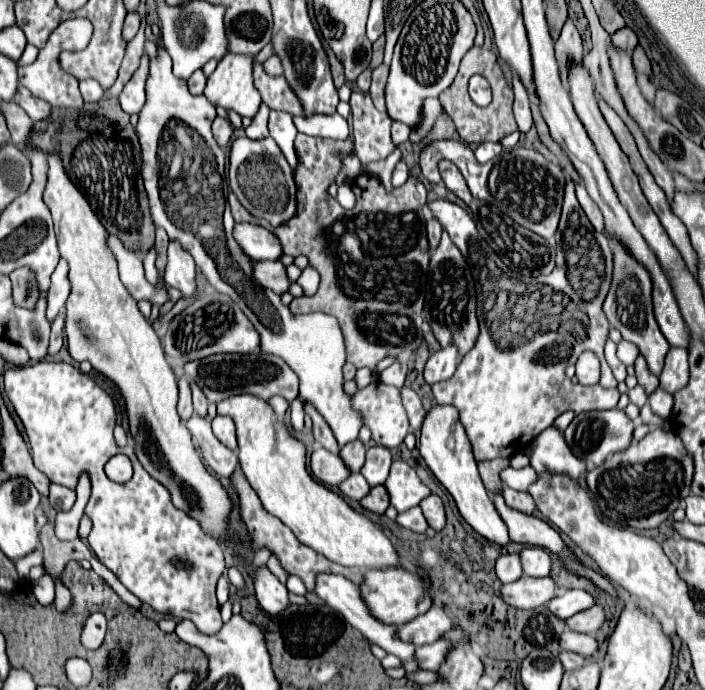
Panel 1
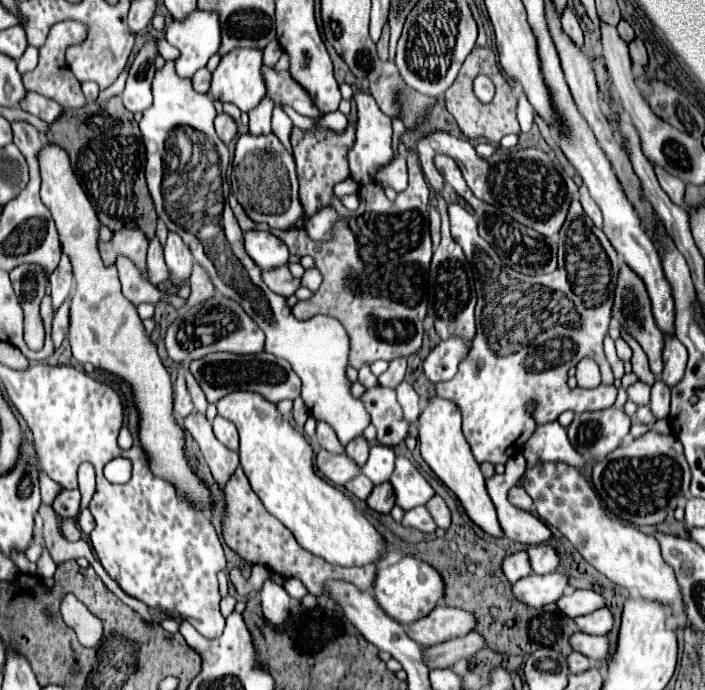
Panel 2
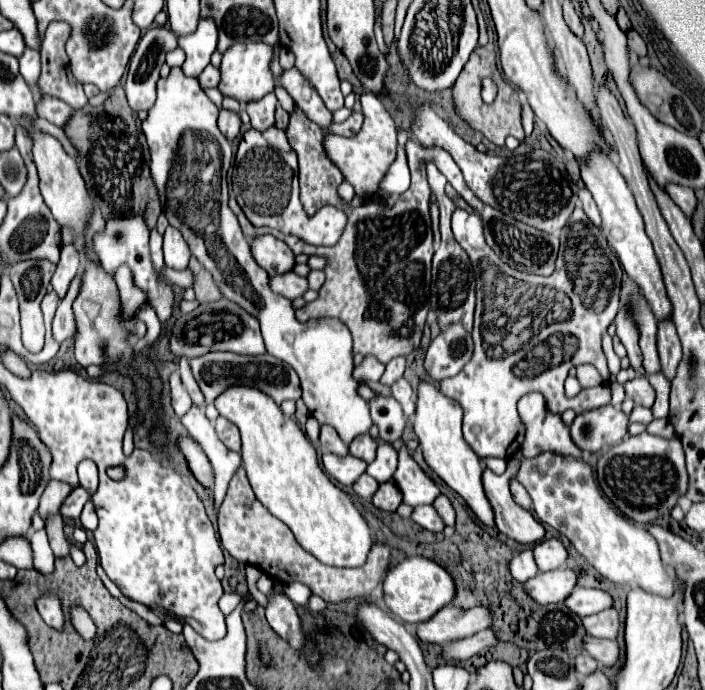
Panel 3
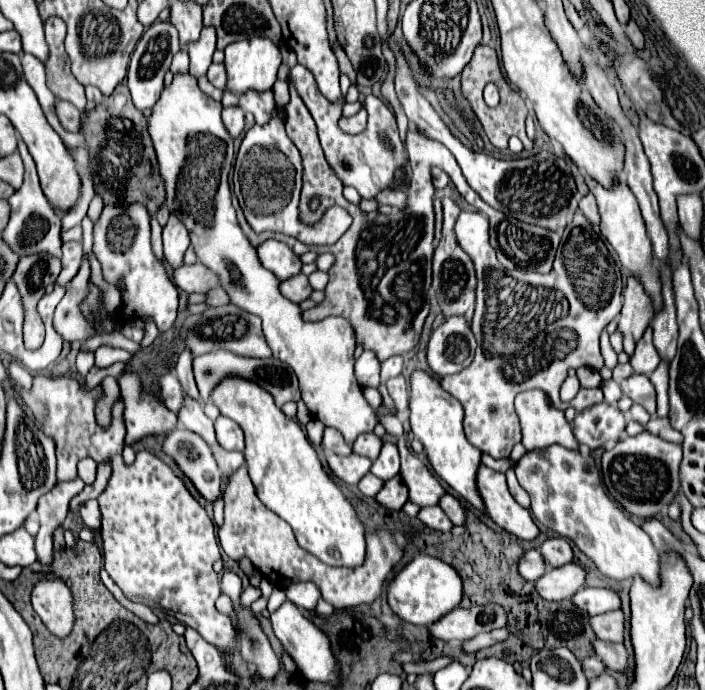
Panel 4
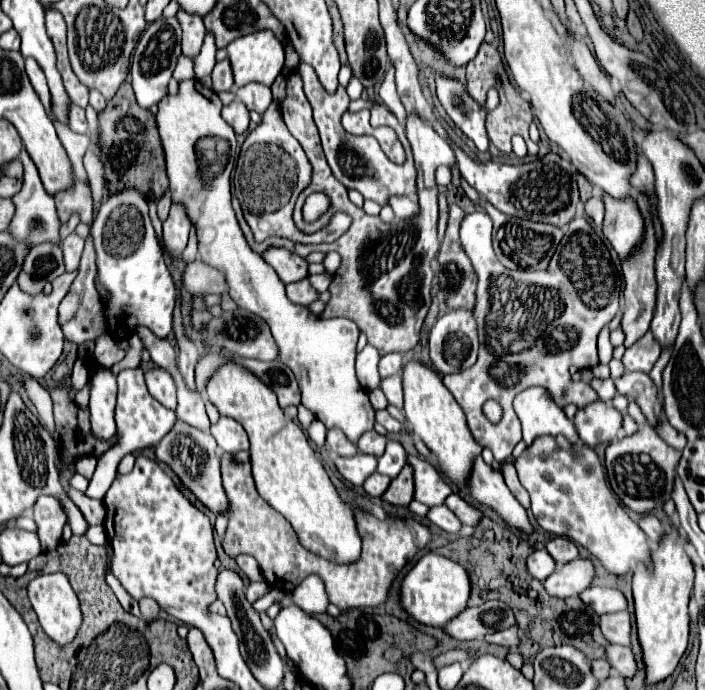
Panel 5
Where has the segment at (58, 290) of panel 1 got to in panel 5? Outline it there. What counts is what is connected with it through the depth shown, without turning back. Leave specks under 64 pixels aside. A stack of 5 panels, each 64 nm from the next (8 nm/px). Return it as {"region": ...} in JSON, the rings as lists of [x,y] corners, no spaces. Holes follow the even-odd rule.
{"region":[[[72,232],[72,234],[68,234],[62,240],[62,248],[64,248],[64,264],[66,264],[66,270],[68,272],[76,270],[78,264],[80,264],[82,248],[84,248],[84,238],[78,236],[76,232]]]}

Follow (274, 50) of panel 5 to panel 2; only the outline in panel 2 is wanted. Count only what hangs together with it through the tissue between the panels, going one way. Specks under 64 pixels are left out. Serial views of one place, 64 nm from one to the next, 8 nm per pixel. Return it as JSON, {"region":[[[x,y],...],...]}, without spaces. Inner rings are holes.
{"region":[[[234,48],[222,56],[218,68],[212,74],[210,96],[220,102],[234,102],[242,112],[252,110],[266,96],[266,80],[262,76],[262,50],[260,48]]]}

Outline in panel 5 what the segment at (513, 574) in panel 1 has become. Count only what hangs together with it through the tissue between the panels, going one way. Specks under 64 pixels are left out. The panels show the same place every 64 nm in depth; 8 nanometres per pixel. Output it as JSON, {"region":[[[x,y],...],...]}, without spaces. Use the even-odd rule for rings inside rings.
{"region":[[[534,550],[528,556],[528,572],[534,578],[546,580],[554,570],[556,570],[556,562],[554,562],[554,558],[546,550]]]}

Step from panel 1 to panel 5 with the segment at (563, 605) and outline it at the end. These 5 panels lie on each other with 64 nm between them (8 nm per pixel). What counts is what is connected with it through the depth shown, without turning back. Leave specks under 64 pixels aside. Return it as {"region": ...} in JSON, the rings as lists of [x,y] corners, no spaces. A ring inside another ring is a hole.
{"region":[[[592,586],[592,588],[586,588],[580,594],[580,598],[590,608],[594,608],[594,612],[598,612],[598,614],[612,614],[612,612],[628,610],[626,596],[616,588],[596,588],[596,586]]]}

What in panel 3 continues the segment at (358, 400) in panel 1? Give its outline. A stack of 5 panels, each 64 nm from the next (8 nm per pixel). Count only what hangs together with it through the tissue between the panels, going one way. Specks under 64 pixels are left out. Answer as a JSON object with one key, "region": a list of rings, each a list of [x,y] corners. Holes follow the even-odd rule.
{"region":[[[382,394],[376,400],[370,400],[370,414],[374,424],[380,428],[380,438],[386,442],[396,442],[402,436],[405,419],[400,404],[390,396],[384,398]]]}

